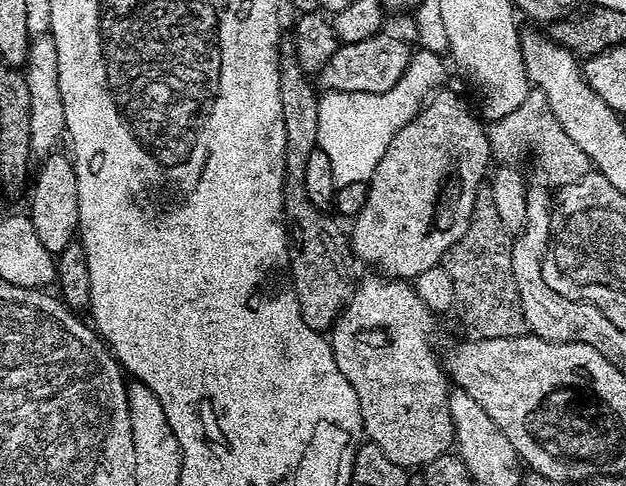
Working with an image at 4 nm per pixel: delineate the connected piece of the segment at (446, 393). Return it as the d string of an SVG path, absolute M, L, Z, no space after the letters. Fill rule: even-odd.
M381 274L378 275L364 280L363 283L361 280L360 286L351 295L349 303L346 304L332 328L332 334L329 336L330 348L334 350L336 365L340 369L340 373L344 373L344 377L348 377L348 385L352 385L352 389L356 389L356 397L360 401L360 417L362 418L362 430L365 438L369 442L375 443L384 453L384 457L388 457L388 461L392 461L397 467L421 469L427 463L436 461L436 457L447 454L455 446L454 422L450 416L450 393L452 387L448 382L448 376L443 364L440 362L439 356L438 359L434 356L434 347L430 344L430 338L434 335L435 316L424 305L424 301L420 301L420 297L414 292L414 288L409 282L383 277Z

